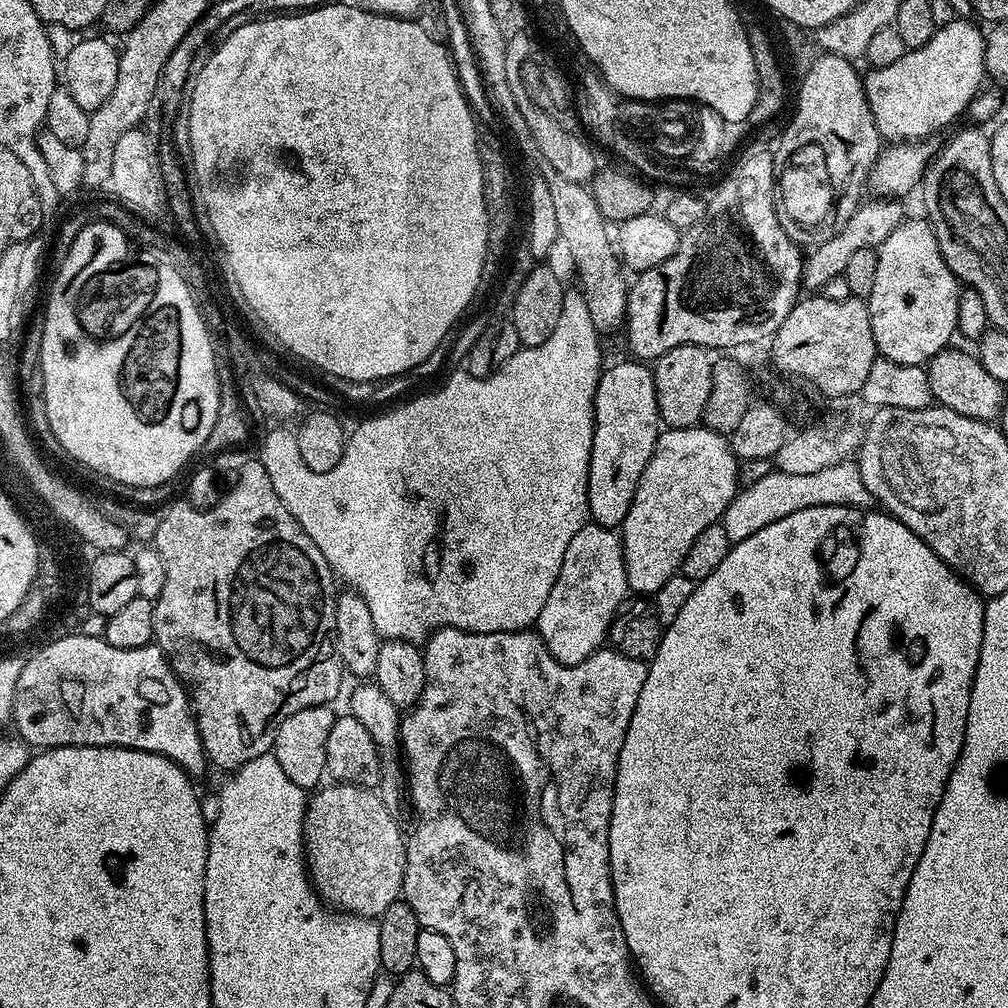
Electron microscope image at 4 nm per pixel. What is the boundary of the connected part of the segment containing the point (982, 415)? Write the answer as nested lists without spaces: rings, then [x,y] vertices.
[[[957,346],[943,348],[940,353],[926,365],[932,399],[939,407],[949,408],[966,418],[975,420],[995,421],[1000,415],[1001,408],[1005,407],[1005,385],[995,380],[986,366],[971,351],[963,352]]]

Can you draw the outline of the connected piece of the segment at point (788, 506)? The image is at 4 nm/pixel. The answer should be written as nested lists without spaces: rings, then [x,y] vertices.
[[[852,460],[813,474],[786,474],[774,470],[759,482],[745,484],[737,491],[730,506],[726,506],[722,523],[726,538],[729,542],[735,542],[750,538],[750,534],[758,534],[762,526],[770,526],[770,522],[778,522],[780,518],[794,514],[797,510],[809,509],[810,506],[850,505],[868,508],[873,502],[872,495],[862,480],[861,470]]]

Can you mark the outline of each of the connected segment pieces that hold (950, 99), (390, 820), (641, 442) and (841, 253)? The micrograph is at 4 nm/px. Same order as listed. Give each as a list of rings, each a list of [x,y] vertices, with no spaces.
[[[957,18],[954,22],[950,22],[946,26],[942,26],[941,28],[937,28],[936,32],[930,38],[925,45],[920,48],[909,48],[905,51],[905,54],[902,58],[898,58],[898,62],[894,62],[894,66],[882,66],[881,68],[872,68],[869,71],[869,76],[865,75],[863,77],[864,81],[864,93],[866,94],[866,98],[868,99],[868,105],[870,106],[870,110],[874,114],[874,122],[878,126],[878,130],[880,131],[881,137],[885,141],[892,142],[899,138],[904,142],[911,142],[914,140],[918,140],[921,138],[931,137],[931,132],[936,132],[939,128],[944,128],[947,126],[951,120],[956,120],[960,115],[967,113],[969,111],[970,105],[973,100],[976,99],[978,93],[981,91],[982,85],[980,83],[983,80],[986,80],[986,73],[984,71],[984,37],[985,33],[980,32],[981,25],[979,23],[971,24],[973,21],[968,18]]]
[[[328,782],[311,793],[308,807],[304,809],[306,867],[316,891],[329,905],[339,905],[343,911],[352,912],[355,916],[378,918],[386,906],[401,899],[406,866],[406,836],[400,833],[396,824],[399,824],[397,817],[386,810],[379,795],[371,787]]]
[[[628,358],[625,364],[605,367],[594,394],[594,434],[588,471],[588,515],[595,523],[613,530],[623,525],[630,502],[634,502],[634,490],[638,490],[638,478],[642,478],[642,470],[646,470],[646,462],[650,462],[654,454],[661,431],[662,421],[651,367],[632,358]]]
[[[872,198],[867,202],[861,203],[856,211],[844,221],[844,227],[833,232],[827,240],[819,241],[815,245],[816,249],[812,253],[807,253],[804,259],[804,279],[803,287],[808,290],[822,290],[826,282],[835,276],[843,276],[846,270],[846,262],[850,262],[850,254],[863,248],[879,249],[880,244],[890,234],[903,224],[906,213],[899,199],[896,198]]]

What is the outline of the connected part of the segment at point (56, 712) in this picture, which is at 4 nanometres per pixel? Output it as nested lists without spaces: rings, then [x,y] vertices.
[[[59,635],[52,644],[45,645],[37,650],[23,667],[24,676],[21,679],[21,691],[16,692],[16,703],[13,709],[16,712],[16,720],[22,726],[25,744],[36,750],[47,750],[50,748],[65,748],[66,746],[98,746],[99,748],[137,748],[143,752],[158,752],[160,755],[170,758],[179,768],[183,768],[189,774],[200,772],[206,765],[204,747],[200,741],[200,733],[196,730],[196,718],[190,707],[188,693],[176,673],[173,672],[168,657],[155,643],[147,644],[141,648],[119,648],[110,646],[99,635],[88,636],[83,640],[78,636],[72,638]]]

